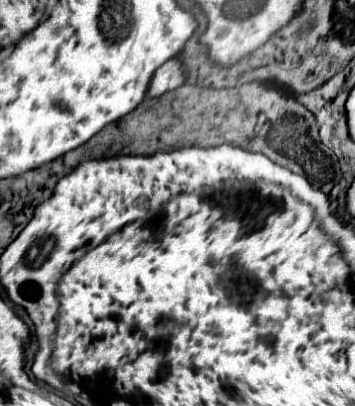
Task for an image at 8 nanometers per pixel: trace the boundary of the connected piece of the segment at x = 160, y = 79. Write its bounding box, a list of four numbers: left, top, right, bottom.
[146,60,184,98]

